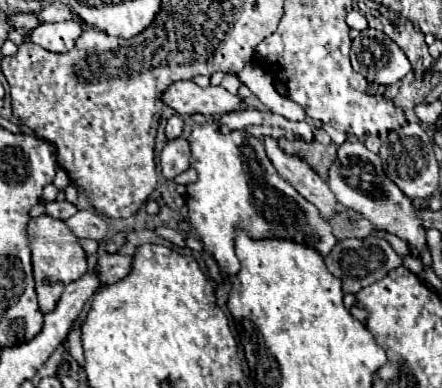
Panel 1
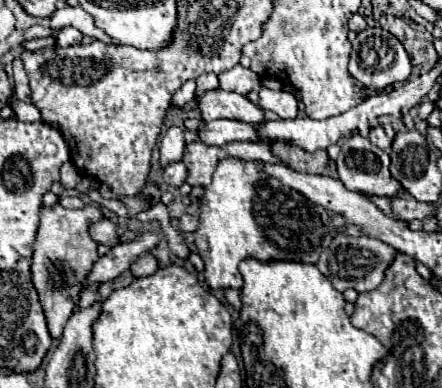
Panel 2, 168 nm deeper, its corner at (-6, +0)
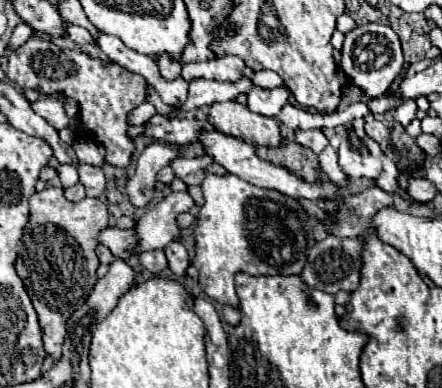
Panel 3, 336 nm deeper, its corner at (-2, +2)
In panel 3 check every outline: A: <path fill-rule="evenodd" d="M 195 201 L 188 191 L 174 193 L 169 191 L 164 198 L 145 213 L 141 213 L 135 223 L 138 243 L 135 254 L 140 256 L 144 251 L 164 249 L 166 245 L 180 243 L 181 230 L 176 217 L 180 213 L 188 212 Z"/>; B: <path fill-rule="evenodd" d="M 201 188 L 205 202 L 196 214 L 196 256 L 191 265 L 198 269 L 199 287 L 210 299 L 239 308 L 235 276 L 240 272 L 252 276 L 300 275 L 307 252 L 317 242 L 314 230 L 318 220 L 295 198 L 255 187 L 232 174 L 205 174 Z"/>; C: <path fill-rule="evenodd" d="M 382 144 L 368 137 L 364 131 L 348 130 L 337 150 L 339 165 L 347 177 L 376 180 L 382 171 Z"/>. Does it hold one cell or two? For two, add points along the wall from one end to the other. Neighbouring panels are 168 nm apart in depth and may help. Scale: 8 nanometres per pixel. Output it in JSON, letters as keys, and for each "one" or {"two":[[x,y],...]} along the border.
{"A":"one","B":"one","C":"one"}

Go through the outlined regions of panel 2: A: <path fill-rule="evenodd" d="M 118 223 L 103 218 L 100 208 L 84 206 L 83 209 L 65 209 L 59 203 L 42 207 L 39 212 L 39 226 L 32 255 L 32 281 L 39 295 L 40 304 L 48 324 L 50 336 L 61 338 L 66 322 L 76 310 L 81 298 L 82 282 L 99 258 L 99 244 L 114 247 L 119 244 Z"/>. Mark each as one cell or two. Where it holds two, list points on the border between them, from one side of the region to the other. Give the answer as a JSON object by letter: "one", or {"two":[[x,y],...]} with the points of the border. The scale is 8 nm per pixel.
{"A":{"two":[[102,219],[95,220],[88,226],[89,236],[98,244]]}}

